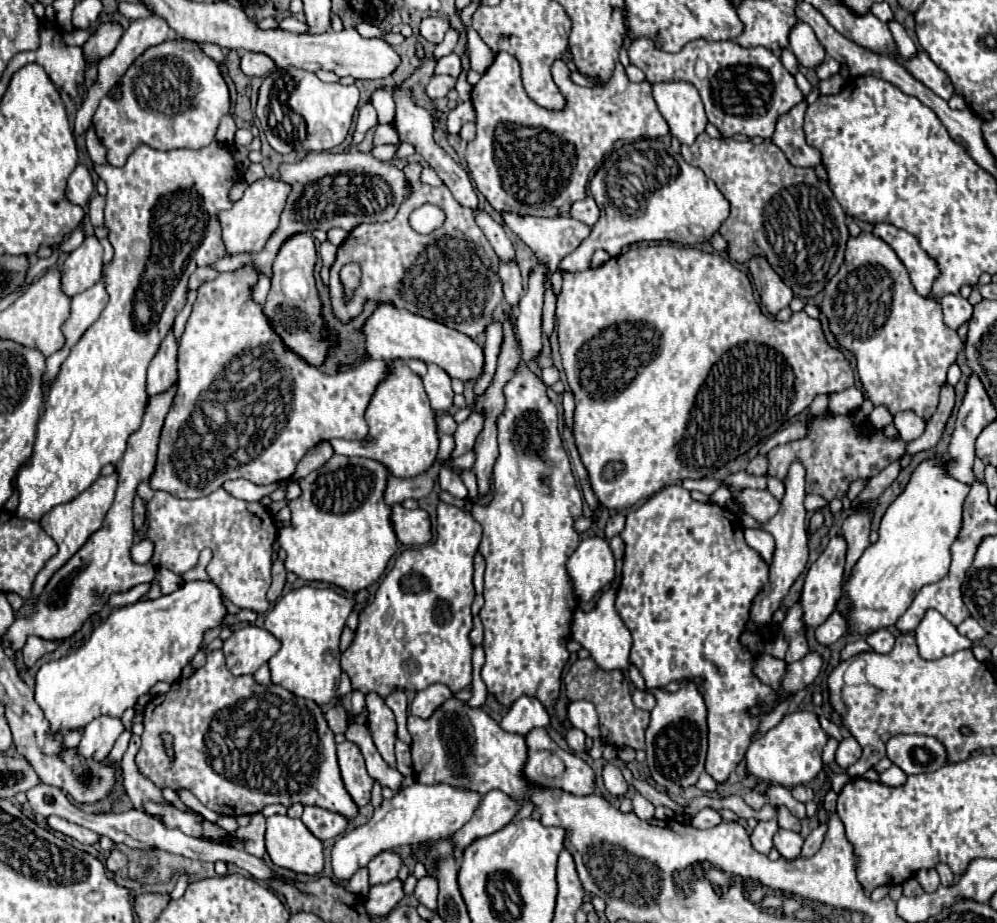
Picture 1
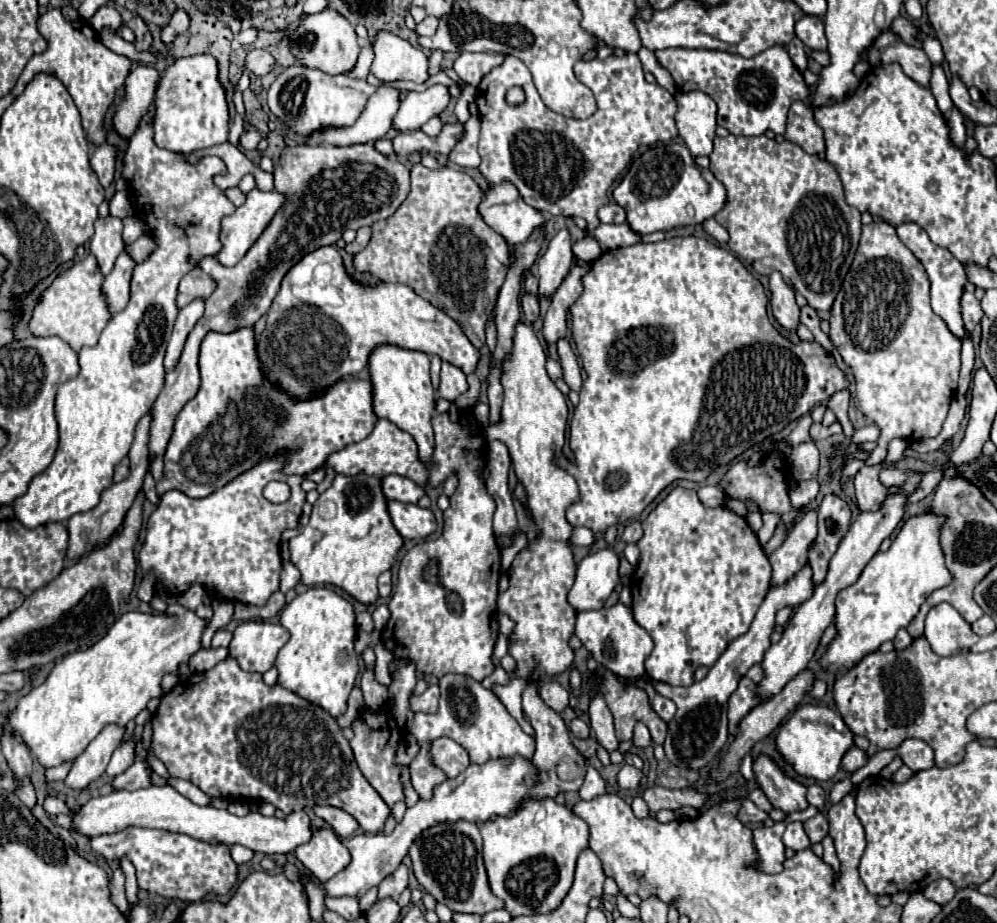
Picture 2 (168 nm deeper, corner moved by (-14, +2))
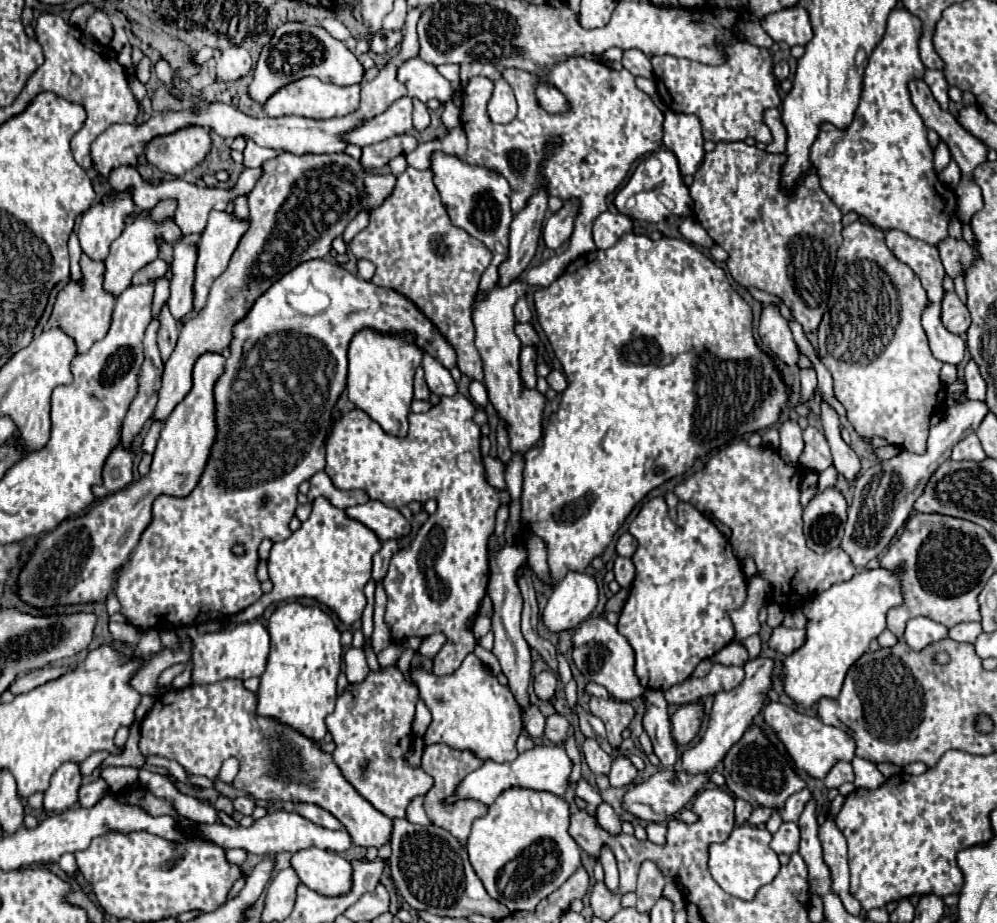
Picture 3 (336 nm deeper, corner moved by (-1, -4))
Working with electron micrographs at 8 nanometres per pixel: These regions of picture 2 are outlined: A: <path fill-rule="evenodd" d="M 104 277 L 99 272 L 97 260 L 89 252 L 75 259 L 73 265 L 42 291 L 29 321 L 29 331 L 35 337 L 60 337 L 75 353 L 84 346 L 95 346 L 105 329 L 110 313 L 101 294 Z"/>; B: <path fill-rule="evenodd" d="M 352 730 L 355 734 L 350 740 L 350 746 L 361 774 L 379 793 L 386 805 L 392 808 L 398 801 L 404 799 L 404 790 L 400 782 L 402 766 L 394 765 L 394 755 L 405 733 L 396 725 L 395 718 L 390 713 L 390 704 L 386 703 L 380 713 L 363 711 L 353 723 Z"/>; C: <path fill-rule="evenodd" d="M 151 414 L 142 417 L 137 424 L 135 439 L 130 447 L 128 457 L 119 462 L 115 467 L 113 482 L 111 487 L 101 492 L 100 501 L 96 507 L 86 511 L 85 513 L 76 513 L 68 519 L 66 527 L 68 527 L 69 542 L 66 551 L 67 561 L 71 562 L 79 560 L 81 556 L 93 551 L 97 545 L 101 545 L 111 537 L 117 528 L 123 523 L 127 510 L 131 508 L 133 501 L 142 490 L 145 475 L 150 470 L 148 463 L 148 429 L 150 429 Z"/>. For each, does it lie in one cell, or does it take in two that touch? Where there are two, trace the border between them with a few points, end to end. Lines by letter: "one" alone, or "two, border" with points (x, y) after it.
A: one
B: one
C: two, border (128, 457), (129, 472), (127, 476), (120, 481), (114, 482)

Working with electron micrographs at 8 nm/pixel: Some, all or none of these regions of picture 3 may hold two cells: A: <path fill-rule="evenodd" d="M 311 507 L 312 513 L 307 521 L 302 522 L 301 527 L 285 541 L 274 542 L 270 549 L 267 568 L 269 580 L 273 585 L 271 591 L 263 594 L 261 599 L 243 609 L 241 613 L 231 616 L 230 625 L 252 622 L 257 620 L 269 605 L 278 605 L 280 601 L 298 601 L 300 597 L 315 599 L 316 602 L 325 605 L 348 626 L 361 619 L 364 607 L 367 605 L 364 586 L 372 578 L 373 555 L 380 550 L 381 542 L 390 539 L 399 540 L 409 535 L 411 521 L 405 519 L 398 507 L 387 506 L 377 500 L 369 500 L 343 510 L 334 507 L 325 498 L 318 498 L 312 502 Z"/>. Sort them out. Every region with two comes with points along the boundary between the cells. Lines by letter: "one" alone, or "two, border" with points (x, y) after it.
A: two, border (343, 510), (347, 516), (367, 526), (380, 542)

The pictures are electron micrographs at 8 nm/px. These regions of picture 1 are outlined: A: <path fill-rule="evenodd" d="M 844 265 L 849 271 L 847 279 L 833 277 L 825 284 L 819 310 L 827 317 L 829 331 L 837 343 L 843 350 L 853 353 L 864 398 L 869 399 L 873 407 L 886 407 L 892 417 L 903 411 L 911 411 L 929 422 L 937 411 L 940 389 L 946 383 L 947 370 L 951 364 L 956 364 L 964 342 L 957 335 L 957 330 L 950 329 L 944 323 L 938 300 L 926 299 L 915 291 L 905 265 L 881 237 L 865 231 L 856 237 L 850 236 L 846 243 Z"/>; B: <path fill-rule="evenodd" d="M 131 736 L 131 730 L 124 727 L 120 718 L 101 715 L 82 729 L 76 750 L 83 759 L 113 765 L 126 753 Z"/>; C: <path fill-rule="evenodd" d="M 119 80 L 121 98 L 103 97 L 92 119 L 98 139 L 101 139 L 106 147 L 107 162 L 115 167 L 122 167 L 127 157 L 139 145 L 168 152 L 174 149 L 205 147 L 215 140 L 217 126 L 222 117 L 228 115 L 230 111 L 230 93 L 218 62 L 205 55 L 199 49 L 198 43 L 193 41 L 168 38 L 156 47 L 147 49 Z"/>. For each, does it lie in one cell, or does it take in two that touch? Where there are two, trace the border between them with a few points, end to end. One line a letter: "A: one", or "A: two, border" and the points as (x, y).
A: one
B: two, border (125, 728), (116, 737), (106, 756), (106, 762)
C: one

